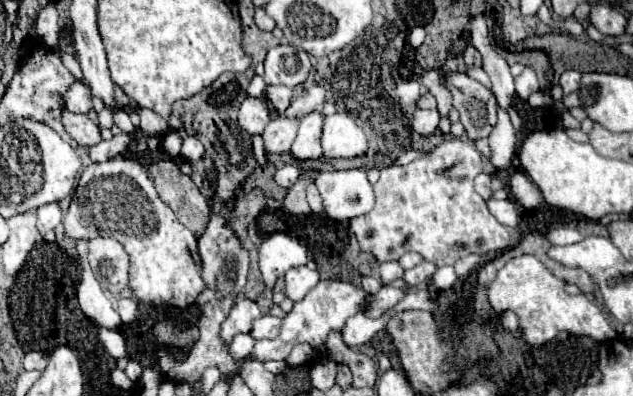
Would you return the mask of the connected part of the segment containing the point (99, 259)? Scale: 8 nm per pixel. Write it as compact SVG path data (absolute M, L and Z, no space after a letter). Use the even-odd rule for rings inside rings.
M113 237L89 241L89 265L99 285L111 293L121 293L129 283L129 255Z

